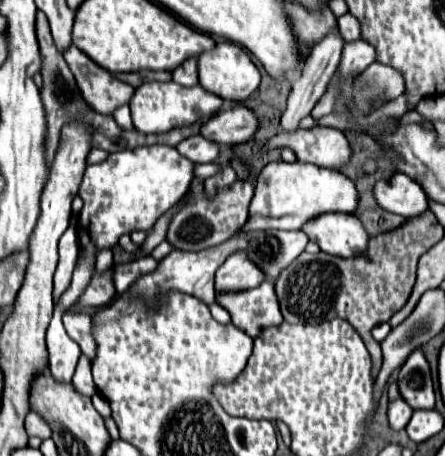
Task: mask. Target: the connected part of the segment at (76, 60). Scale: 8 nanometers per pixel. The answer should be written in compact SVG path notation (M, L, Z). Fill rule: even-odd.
M69 45L63 53L71 73L75 75L77 87L87 101L87 105L103 115L113 115L115 109L127 105L135 93L135 89L127 83L115 79L107 69L99 67L91 61L83 51L75 45Z

